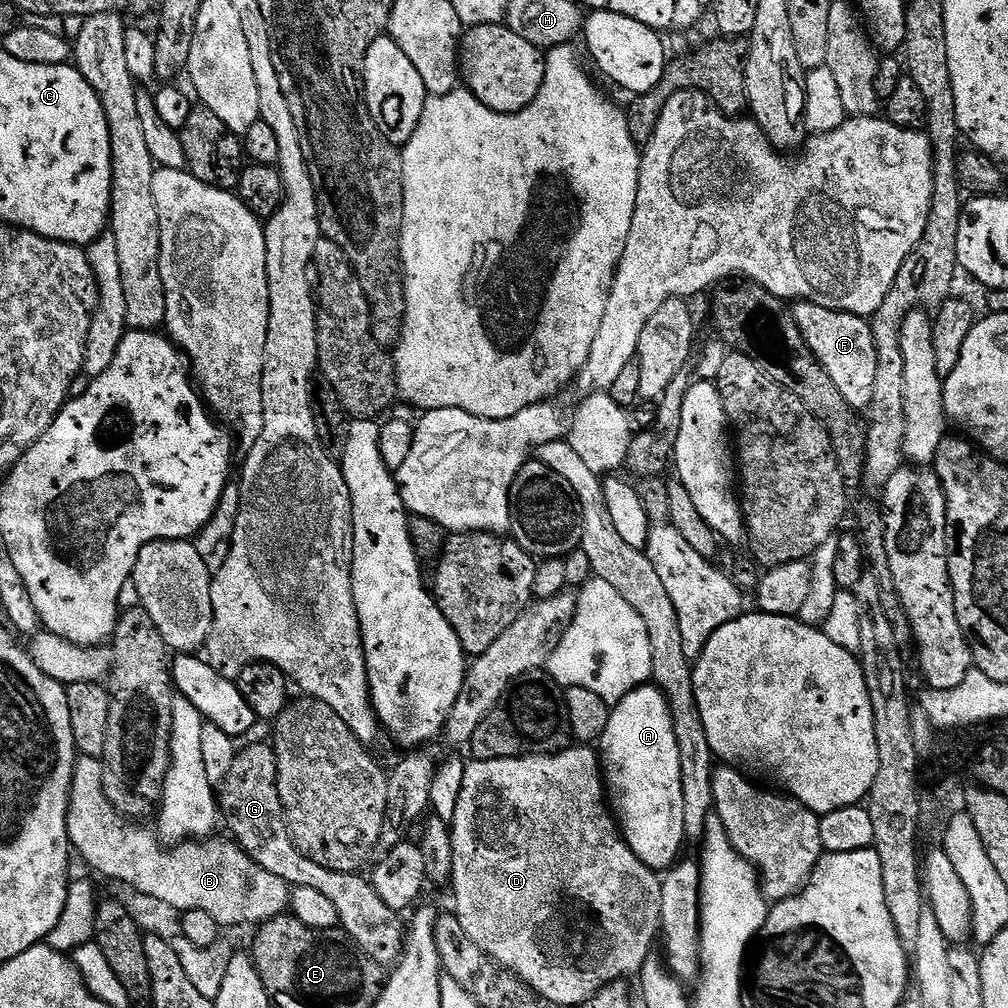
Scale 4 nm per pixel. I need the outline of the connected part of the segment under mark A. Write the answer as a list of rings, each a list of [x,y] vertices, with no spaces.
[[[636,688],[622,698],[608,714],[608,725],[598,741],[602,775],[606,781],[606,796],[616,817],[624,841],[657,874],[663,873],[681,859],[680,847],[686,844],[682,818],[682,762],[678,762],[678,738],[674,738],[674,722],[668,699],[659,688]]]

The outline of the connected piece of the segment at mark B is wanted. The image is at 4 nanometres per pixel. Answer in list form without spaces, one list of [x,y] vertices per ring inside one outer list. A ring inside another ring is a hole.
[[[80,756],[68,803],[68,842],[98,875],[141,892],[141,897],[160,898],[181,914],[206,910],[221,926],[259,926],[289,911],[289,881],[275,871],[259,868],[235,839],[184,842],[164,852],[157,833],[136,824],[116,812],[106,798],[103,763],[94,756]]]

